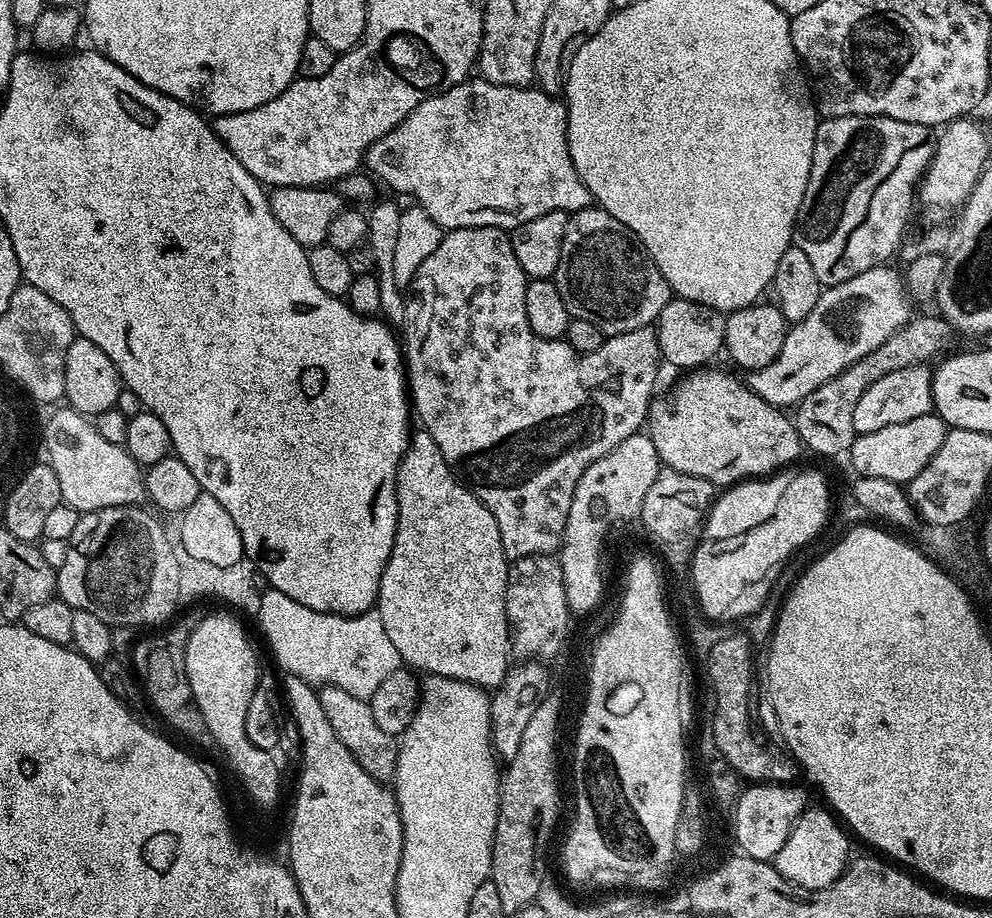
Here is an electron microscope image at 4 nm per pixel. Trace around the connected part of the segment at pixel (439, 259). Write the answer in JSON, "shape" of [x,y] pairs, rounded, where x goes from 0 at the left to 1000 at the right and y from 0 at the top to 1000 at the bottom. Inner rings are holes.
{"shape":[[[486,246],[485,248],[458,248],[449,252],[442,264],[442,272],[438,272],[438,277],[433,277],[433,281],[429,281],[429,285],[425,285],[425,290],[421,290],[421,294],[417,298],[417,303],[411,308],[407,332],[409,333],[409,346],[405,354],[405,383],[409,389],[409,417],[413,428],[413,440],[423,452],[426,469],[433,473],[433,477],[438,477],[438,481],[442,481],[442,490],[446,490],[446,499],[450,499],[450,503],[456,513],[467,526],[471,527],[472,533],[483,542],[490,551],[490,556],[494,556],[494,560],[498,560],[498,569],[502,569],[502,582],[506,582],[506,599],[510,602],[513,611],[521,610],[522,608],[530,608],[534,603],[542,603],[543,606],[551,606],[559,602],[564,598],[565,593],[569,589],[569,578],[571,577],[571,569],[575,560],[575,551],[579,542],[579,534],[583,529],[583,525],[587,521],[587,516],[591,516],[591,512],[599,503],[603,503],[603,499],[607,499],[611,495],[615,495],[615,490],[619,490],[619,486],[623,486],[627,481],[631,481],[631,477],[642,474],[650,465],[653,455],[653,443],[657,441],[661,423],[661,408],[667,402],[667,389],[665,378],[663,377],[663,368],[661,367],[660,356],[654,355],[644,357],[643,359],[635,359],[628,362],[622,366],[615,366],[610,369],[609,375],[603,381],[598,383],[590,383],[588,386],[580,383],[573,376],[572,369],[564,370],[548,370],[542,364],[538,364],[534,359],[534,351],[530,351],[530,312],[534,302],[526,294],[526,290],[522,290],[522,281],[518,281],[518,268],[516,267],[515,256],[509,249],[495,248],[494,246]]]}

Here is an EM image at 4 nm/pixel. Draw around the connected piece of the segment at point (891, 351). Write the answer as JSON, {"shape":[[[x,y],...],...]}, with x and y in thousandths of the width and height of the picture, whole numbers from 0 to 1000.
{"shape":[[[946,342],[939,343],[924,343],[916,347],[914,353],[898,365],[889,377],[885,377],[885,380],[878,382],[872,390],[866,391],[841,413],[835,413],[802,442],[802,471],[814,489],[816,487],[829,497],[852,496],[865,474],[861,468],[861,448],[872,425],[886,412],[902,403],[939,393],[938,390],[942,386],[957,377],[958,368],[961,369],[964,363]]]}

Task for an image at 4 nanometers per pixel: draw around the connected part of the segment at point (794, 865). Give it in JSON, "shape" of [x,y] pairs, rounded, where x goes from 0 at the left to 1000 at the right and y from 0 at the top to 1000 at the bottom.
{"shape":[[[811,879],[810,886],[802,892],[802,898],[796,904],[796,913],[792,913],[788,926],[784,926],[780,934],[784,952],[788,952],[790,960],[795,964],[803,963],[798,965],[813,972],[837,965],[850,952],[857,936],[856,907],[849,901],[848,894],[834,879],[819,879]]]}

